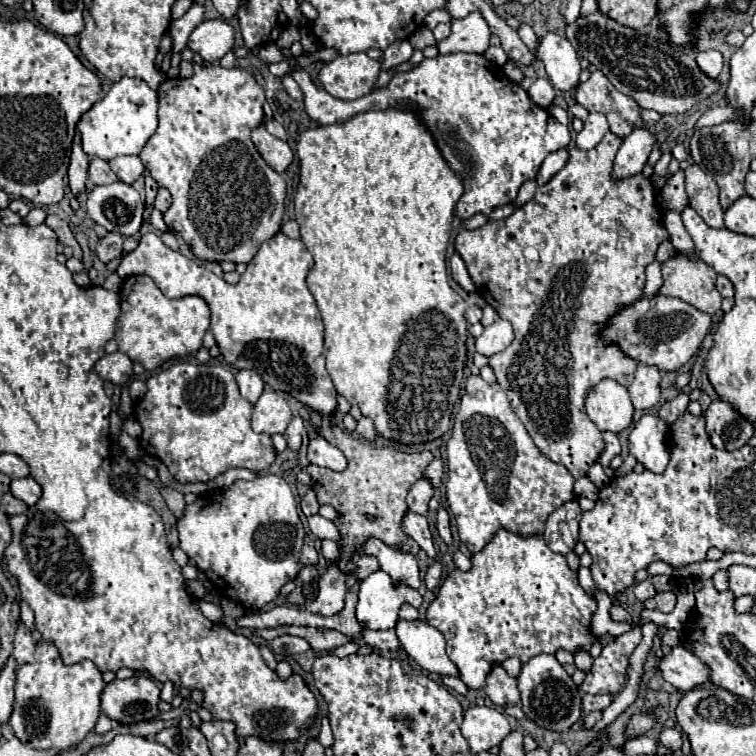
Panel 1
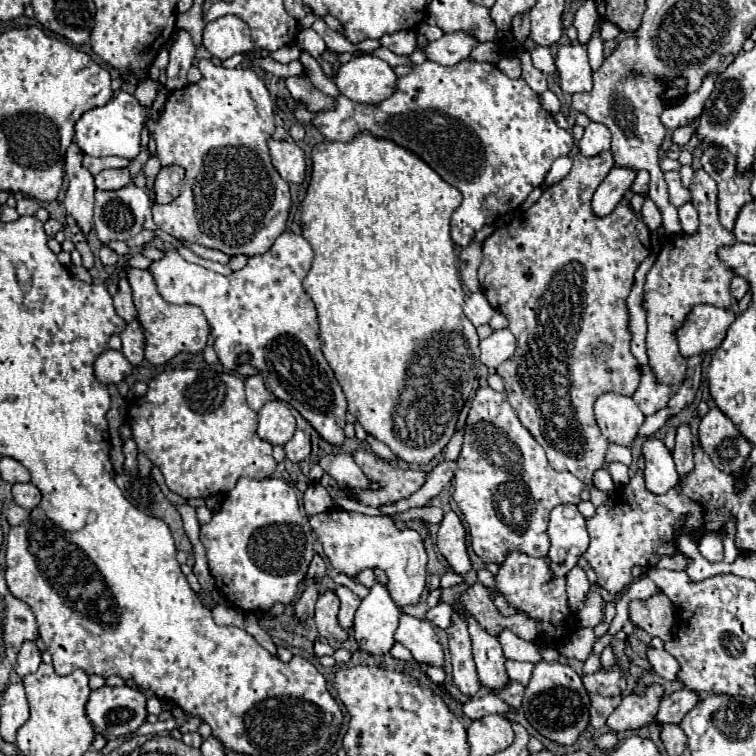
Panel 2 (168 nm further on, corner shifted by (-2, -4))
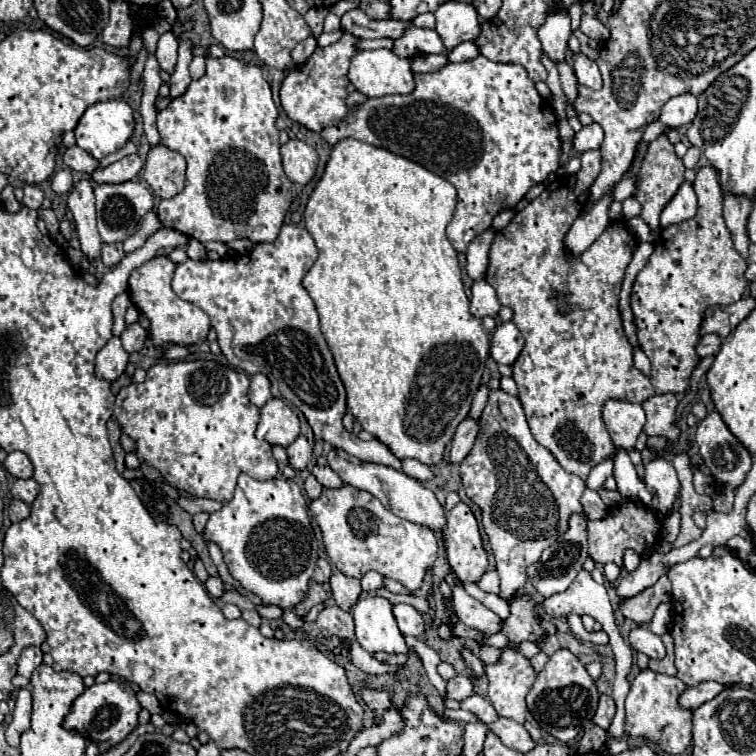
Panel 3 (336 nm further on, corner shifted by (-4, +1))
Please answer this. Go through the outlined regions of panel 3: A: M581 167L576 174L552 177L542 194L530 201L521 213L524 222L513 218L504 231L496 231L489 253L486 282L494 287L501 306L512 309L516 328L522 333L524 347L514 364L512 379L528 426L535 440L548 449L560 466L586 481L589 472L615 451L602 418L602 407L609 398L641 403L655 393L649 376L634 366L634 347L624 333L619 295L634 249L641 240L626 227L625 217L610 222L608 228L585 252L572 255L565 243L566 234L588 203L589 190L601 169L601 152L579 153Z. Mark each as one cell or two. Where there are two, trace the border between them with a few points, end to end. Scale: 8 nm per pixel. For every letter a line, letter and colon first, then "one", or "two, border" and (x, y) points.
A: one

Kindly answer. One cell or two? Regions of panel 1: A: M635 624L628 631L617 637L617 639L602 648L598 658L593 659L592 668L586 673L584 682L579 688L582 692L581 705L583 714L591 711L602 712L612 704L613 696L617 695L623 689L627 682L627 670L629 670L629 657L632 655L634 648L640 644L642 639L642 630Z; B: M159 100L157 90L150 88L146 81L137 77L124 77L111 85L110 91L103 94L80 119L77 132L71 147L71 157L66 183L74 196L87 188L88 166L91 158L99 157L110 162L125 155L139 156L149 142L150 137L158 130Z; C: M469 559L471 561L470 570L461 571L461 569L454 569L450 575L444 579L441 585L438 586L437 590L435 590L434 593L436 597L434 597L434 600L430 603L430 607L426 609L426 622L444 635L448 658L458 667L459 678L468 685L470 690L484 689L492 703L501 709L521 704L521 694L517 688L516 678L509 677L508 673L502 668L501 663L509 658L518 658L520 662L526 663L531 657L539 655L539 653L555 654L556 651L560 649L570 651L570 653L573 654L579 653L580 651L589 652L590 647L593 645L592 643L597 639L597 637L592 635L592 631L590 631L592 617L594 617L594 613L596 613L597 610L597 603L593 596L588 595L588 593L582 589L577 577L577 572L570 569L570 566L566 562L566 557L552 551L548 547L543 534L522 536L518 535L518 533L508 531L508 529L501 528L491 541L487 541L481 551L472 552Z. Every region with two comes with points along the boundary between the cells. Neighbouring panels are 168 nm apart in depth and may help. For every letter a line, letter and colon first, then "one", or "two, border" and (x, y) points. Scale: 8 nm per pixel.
A: two, border (582, 694), (607, 693), (612, 696)
B: two, border (78, 130), (81, 146), (90, 158)
C: two, border (500, 665), (498, 664), (486, 676), (483, 688)

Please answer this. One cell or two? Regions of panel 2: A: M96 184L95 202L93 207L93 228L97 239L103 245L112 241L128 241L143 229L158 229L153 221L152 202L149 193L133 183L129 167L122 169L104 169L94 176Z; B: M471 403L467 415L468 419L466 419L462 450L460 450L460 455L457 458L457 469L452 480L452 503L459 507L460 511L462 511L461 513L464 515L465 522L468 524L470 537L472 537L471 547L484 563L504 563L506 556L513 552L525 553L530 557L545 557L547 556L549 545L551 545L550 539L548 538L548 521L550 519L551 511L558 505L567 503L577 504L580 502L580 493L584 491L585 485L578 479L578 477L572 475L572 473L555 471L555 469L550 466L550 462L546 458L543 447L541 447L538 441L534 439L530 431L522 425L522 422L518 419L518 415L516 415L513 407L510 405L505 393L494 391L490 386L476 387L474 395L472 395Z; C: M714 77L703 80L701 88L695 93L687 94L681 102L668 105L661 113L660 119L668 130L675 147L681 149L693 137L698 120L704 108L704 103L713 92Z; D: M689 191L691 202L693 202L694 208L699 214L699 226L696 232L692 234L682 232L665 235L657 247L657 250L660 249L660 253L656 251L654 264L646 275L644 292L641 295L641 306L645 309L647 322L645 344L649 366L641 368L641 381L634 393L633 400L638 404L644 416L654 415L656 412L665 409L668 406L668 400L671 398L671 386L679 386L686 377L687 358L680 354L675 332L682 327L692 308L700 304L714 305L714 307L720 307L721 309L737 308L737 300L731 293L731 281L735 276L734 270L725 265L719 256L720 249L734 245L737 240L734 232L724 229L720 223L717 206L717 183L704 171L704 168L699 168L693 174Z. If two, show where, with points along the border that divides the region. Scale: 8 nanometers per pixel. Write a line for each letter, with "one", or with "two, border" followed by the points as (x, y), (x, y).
A: two, border (132, 182), (115, 189), (96, 188)
B: one
C: two, border (695, 123), (691, 122), (677, 126), (668, 132)
D: two, border (649, 366), (654, 378), (658, 382), (670, 386)

